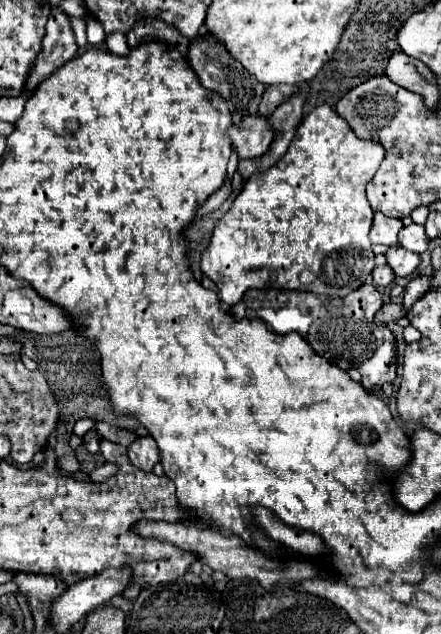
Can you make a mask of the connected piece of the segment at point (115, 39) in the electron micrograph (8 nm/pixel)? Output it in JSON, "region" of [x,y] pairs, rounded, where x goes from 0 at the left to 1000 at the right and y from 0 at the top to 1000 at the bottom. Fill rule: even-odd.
{"region":[[[256,52],[256,58],[243,58],[243,62],[238,62],[238,68],[243,68],[243,77],[247,77],[252,84],[261,84],[261,87],[283,90],[283,87],[293,84],[288,58],[283,58],[283,55],[274,55],[274,52]]]}

